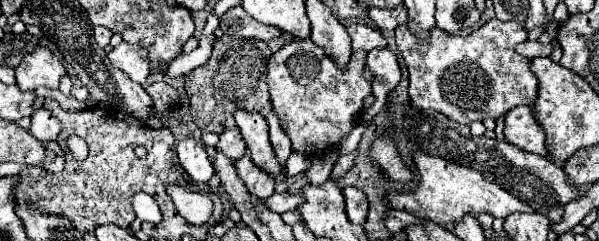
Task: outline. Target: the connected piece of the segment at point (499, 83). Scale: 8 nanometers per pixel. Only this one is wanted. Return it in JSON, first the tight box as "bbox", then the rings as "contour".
{"bbox":[396,18,538,124],"contour":[[[492,18],[470,36],[454,36],[454,34],[442,32],[440,28],[432,28],[430,42],[420,42],[420,38],[414,38],[408,26],[396,28],[396,44],[410,74],[408,92],[410,92],[412,104],[418,108],[432,108],[436,112],[442,112],[444,116],[460,124],[470,124],[474,120],[484,120],[484,118],[496,120],[498,116],[522,104],[534,106],[538,98],[538,80],[534,78],[530,70],[530,60],[516,54],[514,50],[516,44],[526,40],[526,36],[528,32],[522,28],[522,24],[502,22],[498,18]]]}

